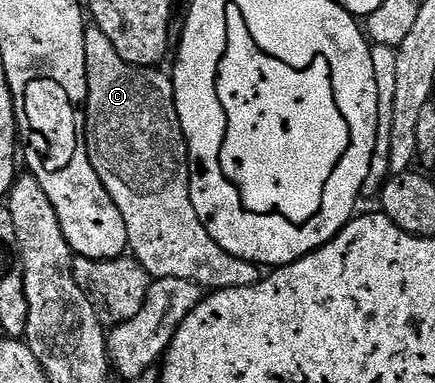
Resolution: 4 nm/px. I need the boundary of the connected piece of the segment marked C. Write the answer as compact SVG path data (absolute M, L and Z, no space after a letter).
M95 24L89 25L85 29L84 39L86 40L86 72L88 73L88 103L84 105L84 135L86 136L88 159L90 164L94 164L94 172L98 172L98 180L102 180L110 200L114 200L118 212L122 212L122 220L126 220L126 236L128 237L128 250L131 257L135 258L144 271L153 279L177 278L178 280L190 280L208 292L253 286L262 277L261 267L255 266L253 262L242 260L238 256L230 256L230 252L223 250L208 235L202 220L198 220L198 212L194 212L194 204L190 200L188 145L186 144L186 136L182 132L182 120L178 120L178 108L176 107L174 84L171 77L167 73L163 74L163 69L160 68L126 64L126 60L122 60L122 56L118 56L118 52L114 52L114 44L110 44L110 40L106 40L106 32L102 32Z

